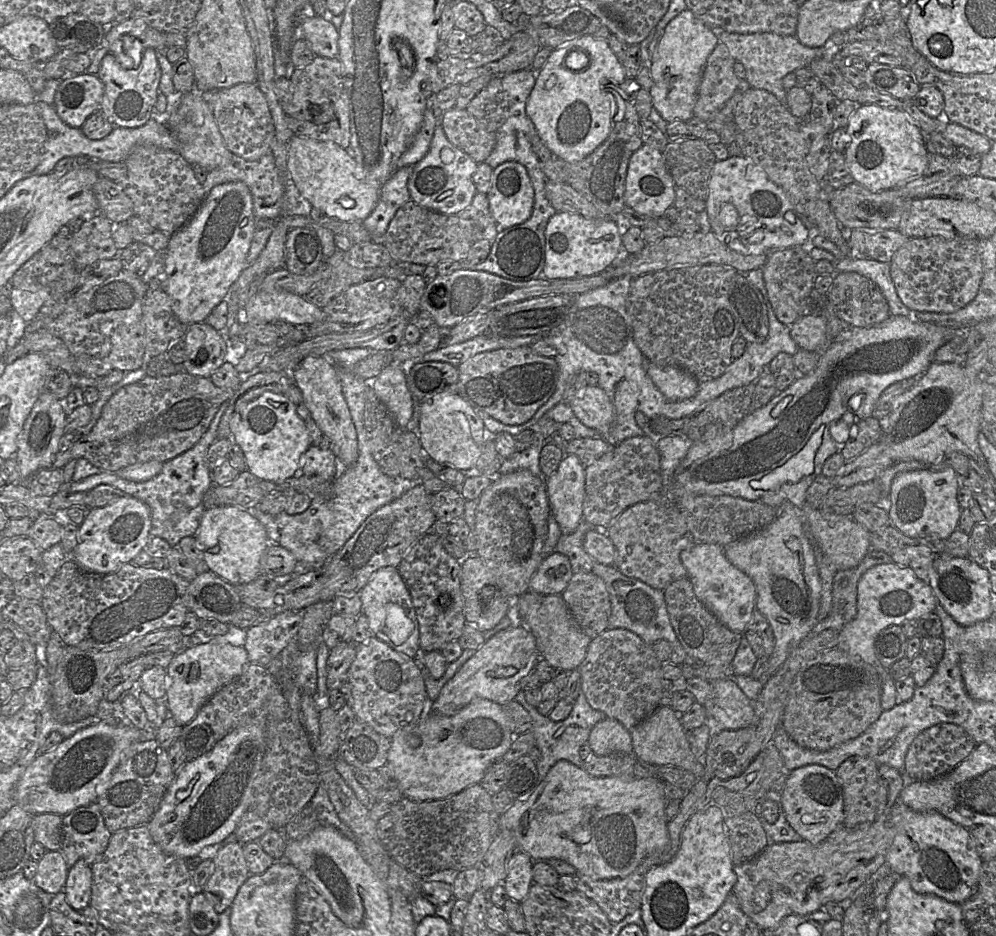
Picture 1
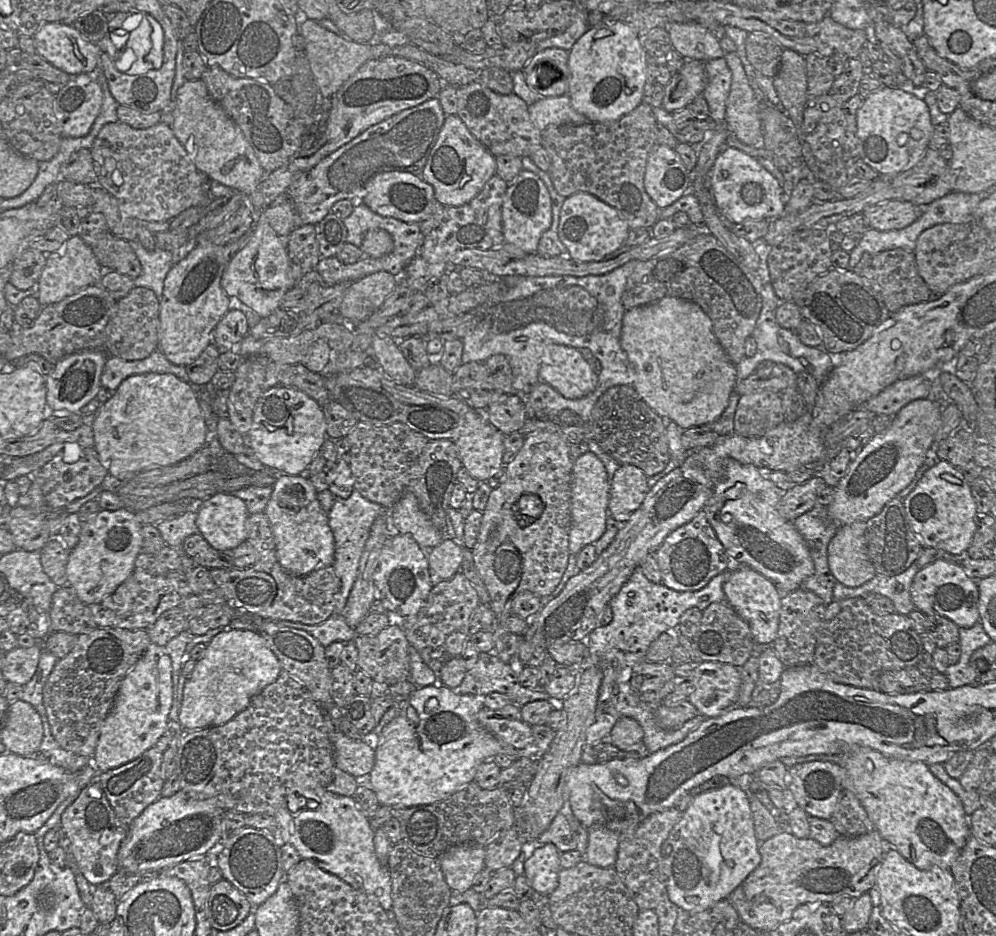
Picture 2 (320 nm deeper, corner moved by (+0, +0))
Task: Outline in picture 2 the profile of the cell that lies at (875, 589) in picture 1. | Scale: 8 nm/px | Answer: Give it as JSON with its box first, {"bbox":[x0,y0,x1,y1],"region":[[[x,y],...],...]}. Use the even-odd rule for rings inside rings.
{"bbox":[910,559,980,628],"region":[[[939,559],[917,572],[910,589],[911,598],[916,609],[925,615],[940,615],[953,621],[959,628],[970,628],[980,621],[978,581],[967,576],[960,563]]]}

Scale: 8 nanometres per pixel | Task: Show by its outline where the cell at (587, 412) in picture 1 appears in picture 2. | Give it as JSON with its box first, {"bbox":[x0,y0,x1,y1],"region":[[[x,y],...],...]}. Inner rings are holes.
{"bbox":[539,345,598,399],"region":[[[551,345],[539,370],[539,379],[552,386],[567,399],[580,399],[592,393],[598,383],[598,375],[583,358],[580,350]]]}

